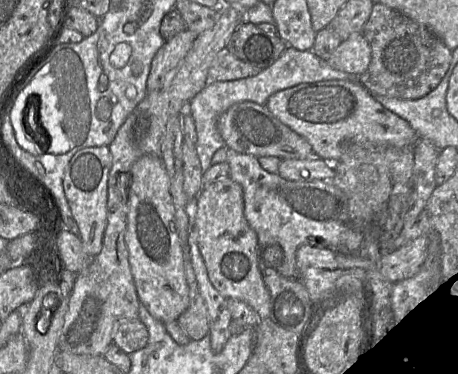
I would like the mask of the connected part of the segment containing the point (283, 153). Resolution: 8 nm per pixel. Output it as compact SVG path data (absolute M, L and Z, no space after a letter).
M243 101L232 105L218 120L218 130L226 147L257 158L306 159L315 155L309 142L279 121L265 105Z

